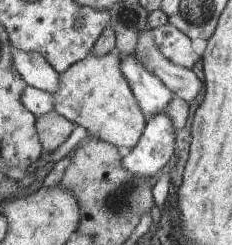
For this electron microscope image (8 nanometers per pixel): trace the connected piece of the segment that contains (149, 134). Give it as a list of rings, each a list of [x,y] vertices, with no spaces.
[[[164,111],[149,119],[135,149],[124,153],[124,168],[136,176],[155,179],[175,155],[177,130],[171,123],[172,117]]]

